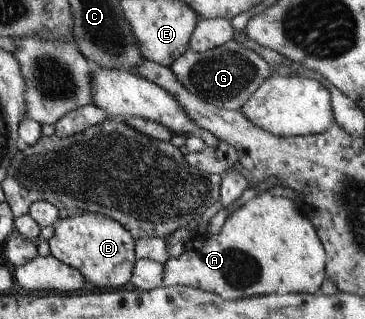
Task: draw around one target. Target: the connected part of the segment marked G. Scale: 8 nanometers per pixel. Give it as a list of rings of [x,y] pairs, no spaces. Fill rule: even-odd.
[[[232,39],[201,53],[187,49],[169,67],[189,93],[216,108],[238,112],[261,82],[271,75],[271,67],[261,57]]]

